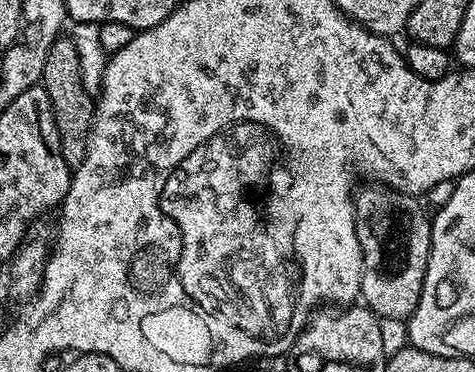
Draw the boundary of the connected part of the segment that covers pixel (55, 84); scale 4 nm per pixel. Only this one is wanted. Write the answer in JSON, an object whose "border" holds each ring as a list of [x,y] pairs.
{"border":[[[60,35],[45,54],[45,70],[41,86],[49,94],[53,118],[57,122],[57,134],[61,138],[61,154],[72,170],[85,162],[87,139],[91,137],[91,124],[95,121],[96,97],[85,90],[81,82],[81,62],[77,58],[77,46],[70,35]]]}

